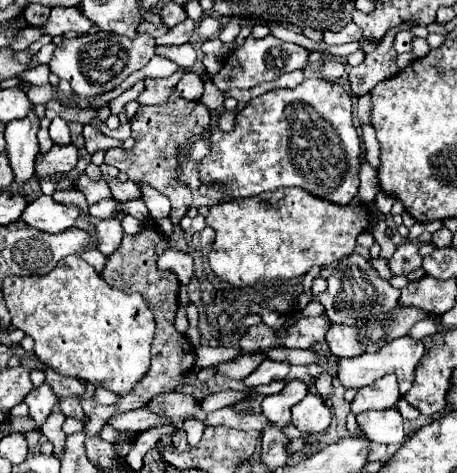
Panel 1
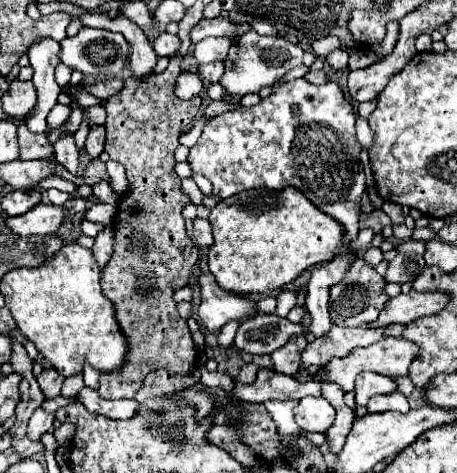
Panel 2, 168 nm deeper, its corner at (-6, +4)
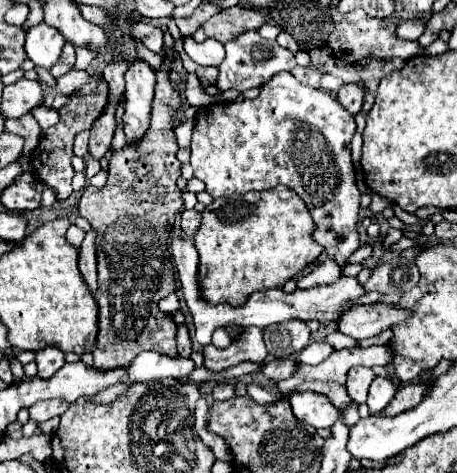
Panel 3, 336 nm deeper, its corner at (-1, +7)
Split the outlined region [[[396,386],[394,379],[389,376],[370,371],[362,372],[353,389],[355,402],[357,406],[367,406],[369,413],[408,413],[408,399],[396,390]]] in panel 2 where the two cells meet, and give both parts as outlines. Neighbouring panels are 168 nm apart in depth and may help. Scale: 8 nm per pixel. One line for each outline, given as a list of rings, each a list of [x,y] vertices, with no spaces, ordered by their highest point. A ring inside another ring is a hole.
[[[362,372],[355,381],[354,396],[357,406],[367,406],[368,399],[378,394],[394,392],[397,384],[393,378],[376,374],[376,372]]]
[[[394,390],[394,392],[371,396],[370,399],[368,399],[367,411],[369,413],[388,411],[408,413],[410,411],[410,406],[408,405],[406,396],[403,396],[398,390]]]

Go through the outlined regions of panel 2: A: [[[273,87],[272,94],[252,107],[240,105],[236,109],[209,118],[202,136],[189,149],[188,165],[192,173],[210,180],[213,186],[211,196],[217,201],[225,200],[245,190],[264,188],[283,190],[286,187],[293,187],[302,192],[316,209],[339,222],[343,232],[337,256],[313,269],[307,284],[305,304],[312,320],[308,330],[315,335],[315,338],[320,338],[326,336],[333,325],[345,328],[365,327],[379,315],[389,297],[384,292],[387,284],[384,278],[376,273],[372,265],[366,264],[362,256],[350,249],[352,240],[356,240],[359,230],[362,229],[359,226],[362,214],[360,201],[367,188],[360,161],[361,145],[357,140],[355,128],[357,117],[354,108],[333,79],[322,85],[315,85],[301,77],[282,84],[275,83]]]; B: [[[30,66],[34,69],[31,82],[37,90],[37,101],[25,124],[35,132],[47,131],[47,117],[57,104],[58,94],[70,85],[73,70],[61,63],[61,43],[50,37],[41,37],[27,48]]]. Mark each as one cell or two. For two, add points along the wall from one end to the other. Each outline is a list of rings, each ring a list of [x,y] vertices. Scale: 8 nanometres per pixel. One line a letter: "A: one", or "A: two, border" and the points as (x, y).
A: two, border (357, 255), (344, 278), (328, 290), (327, 309), (330, 321), (333, 324)
B: two, border (60, 62), (54, 69), (54, 78), (62, 87)

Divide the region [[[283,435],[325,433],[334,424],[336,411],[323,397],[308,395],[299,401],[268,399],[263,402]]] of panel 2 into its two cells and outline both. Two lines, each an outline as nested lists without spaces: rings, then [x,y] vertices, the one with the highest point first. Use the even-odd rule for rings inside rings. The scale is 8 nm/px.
[[[308,395],[297,401],[293,410],[295,424],[304,433],[325,433],[334,424],[336,411],[323,397]]]
[[[268,399],[263,402],[266,411],[272,415],[278,427],[278,432],[283,435],[295,435],[301,433],[298,424],[294,421],[294,407],[297,405],[295,400]]]

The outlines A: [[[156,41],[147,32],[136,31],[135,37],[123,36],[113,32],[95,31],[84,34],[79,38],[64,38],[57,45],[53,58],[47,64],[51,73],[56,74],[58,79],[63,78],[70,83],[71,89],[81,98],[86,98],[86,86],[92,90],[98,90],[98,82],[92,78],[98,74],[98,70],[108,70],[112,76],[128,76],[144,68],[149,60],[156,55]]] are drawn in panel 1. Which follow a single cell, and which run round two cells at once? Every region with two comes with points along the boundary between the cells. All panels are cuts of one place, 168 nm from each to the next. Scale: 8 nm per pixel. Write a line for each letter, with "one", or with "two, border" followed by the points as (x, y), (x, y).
A: one

